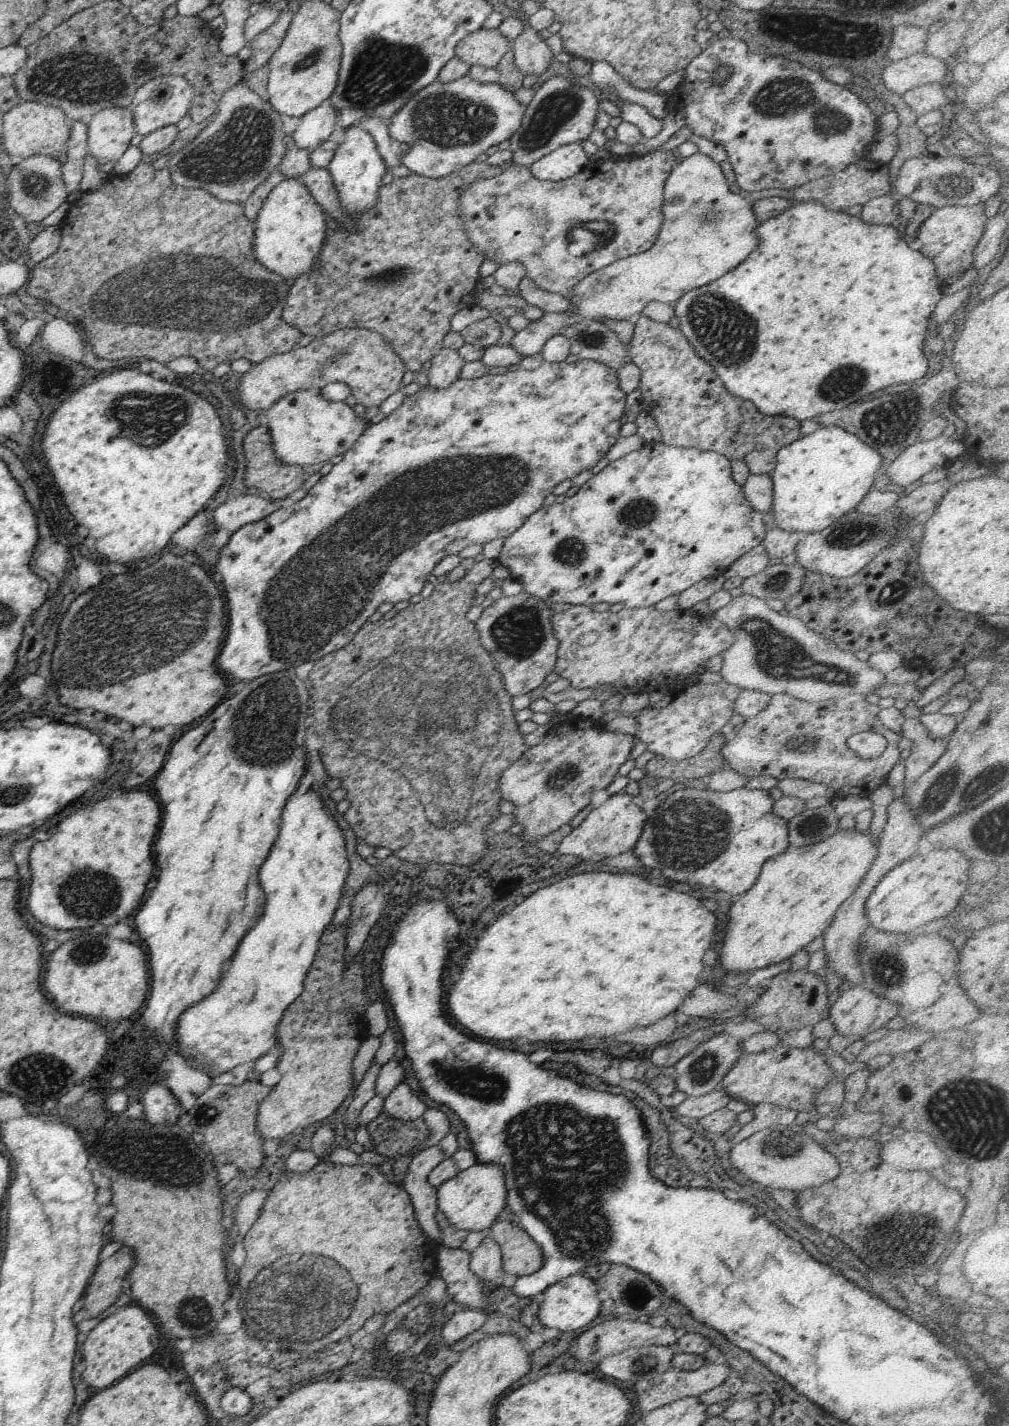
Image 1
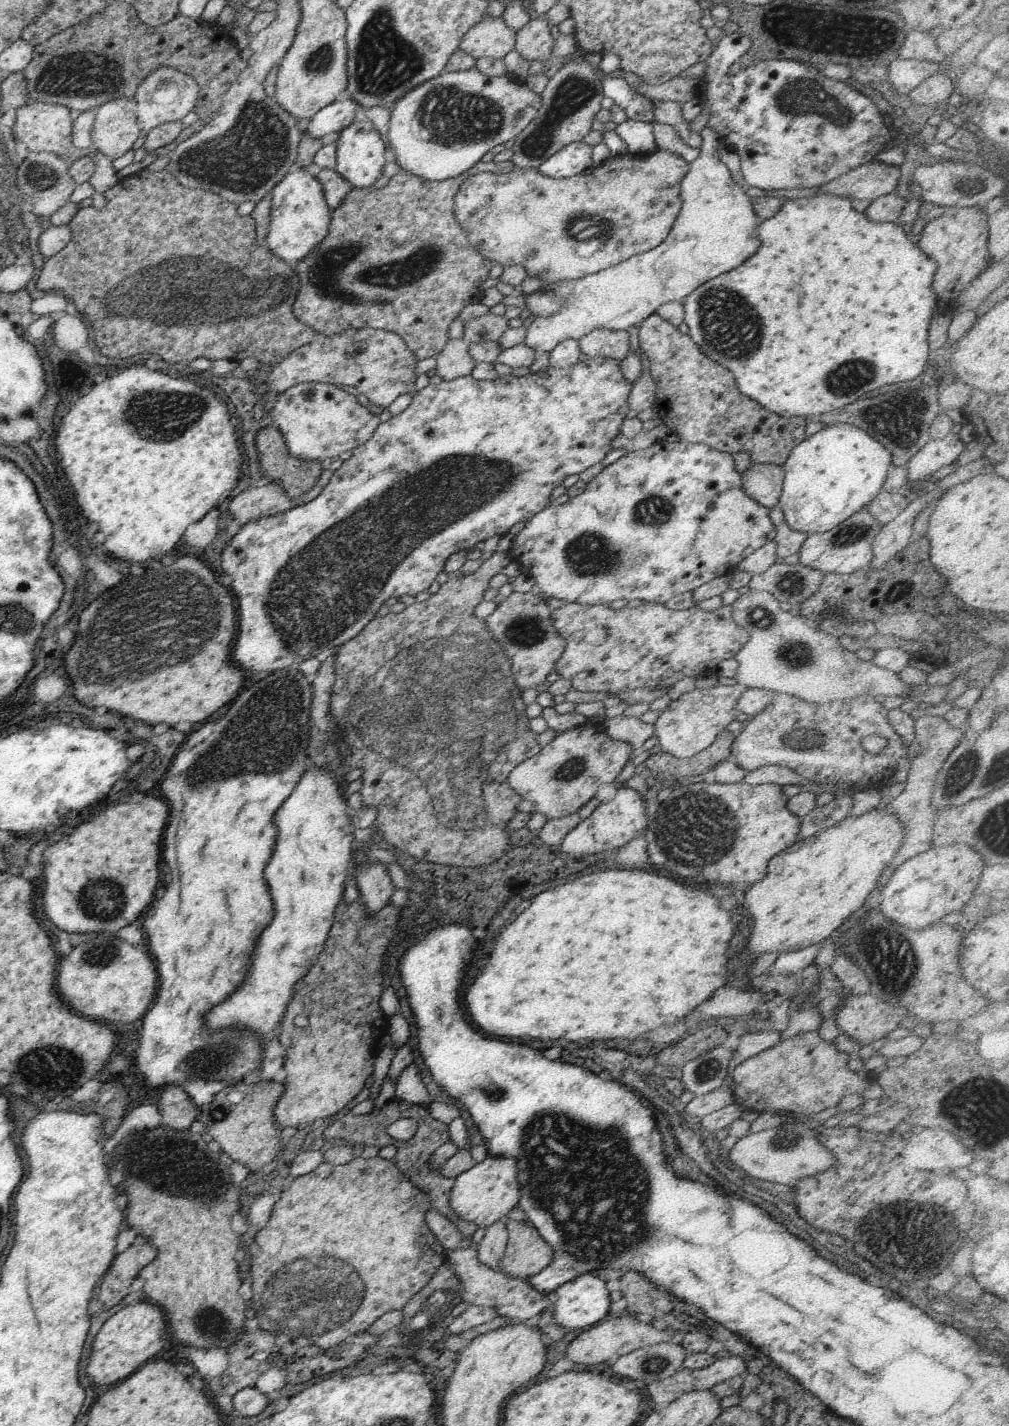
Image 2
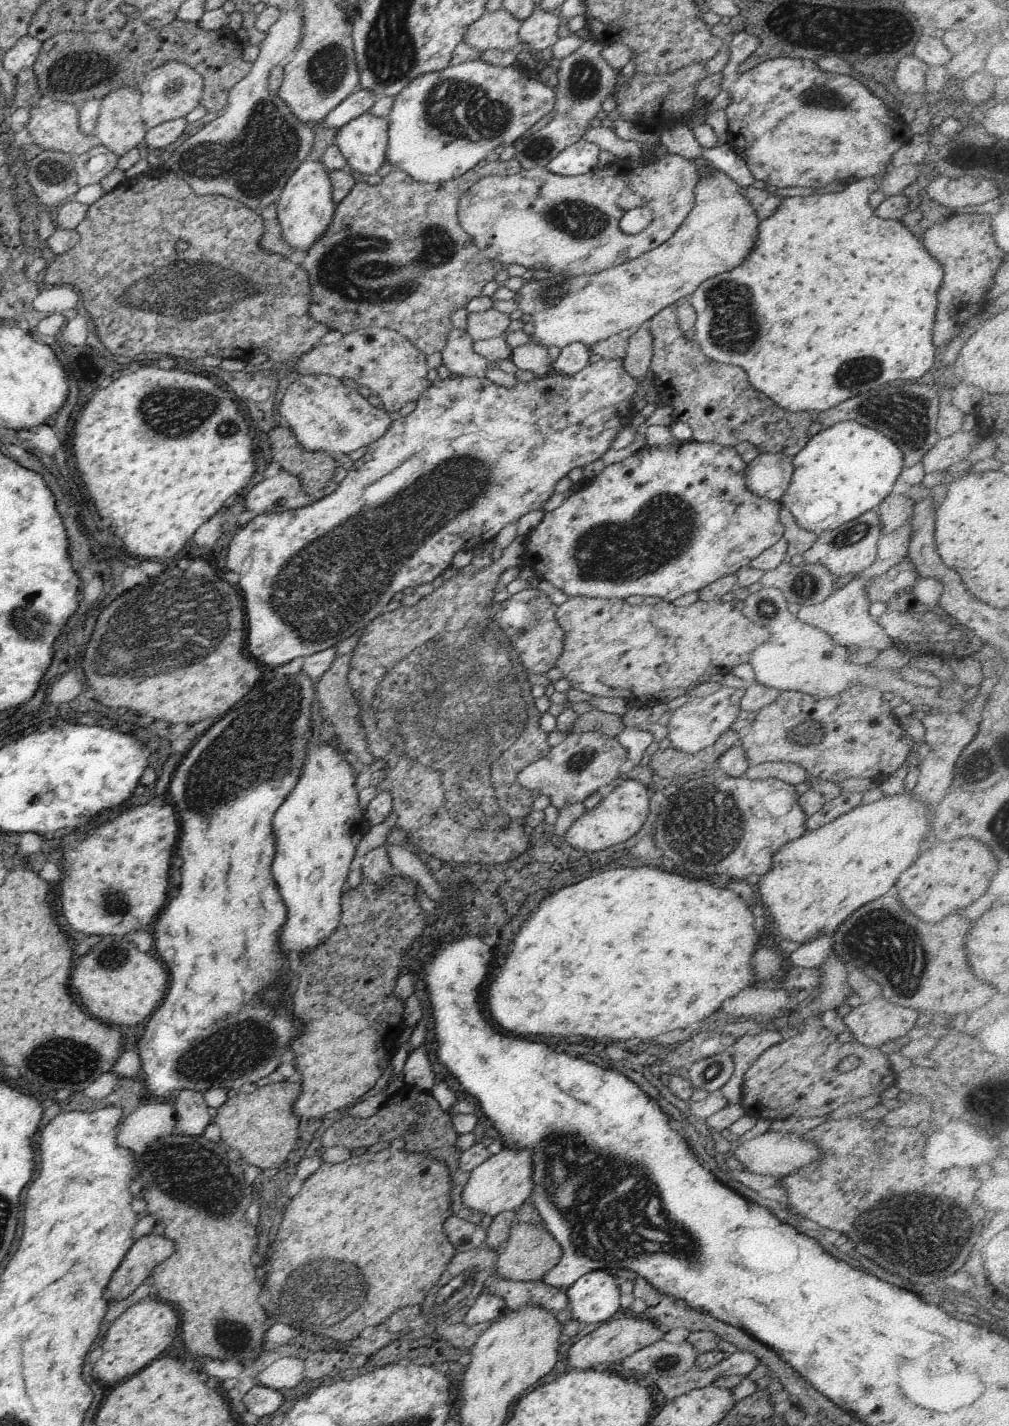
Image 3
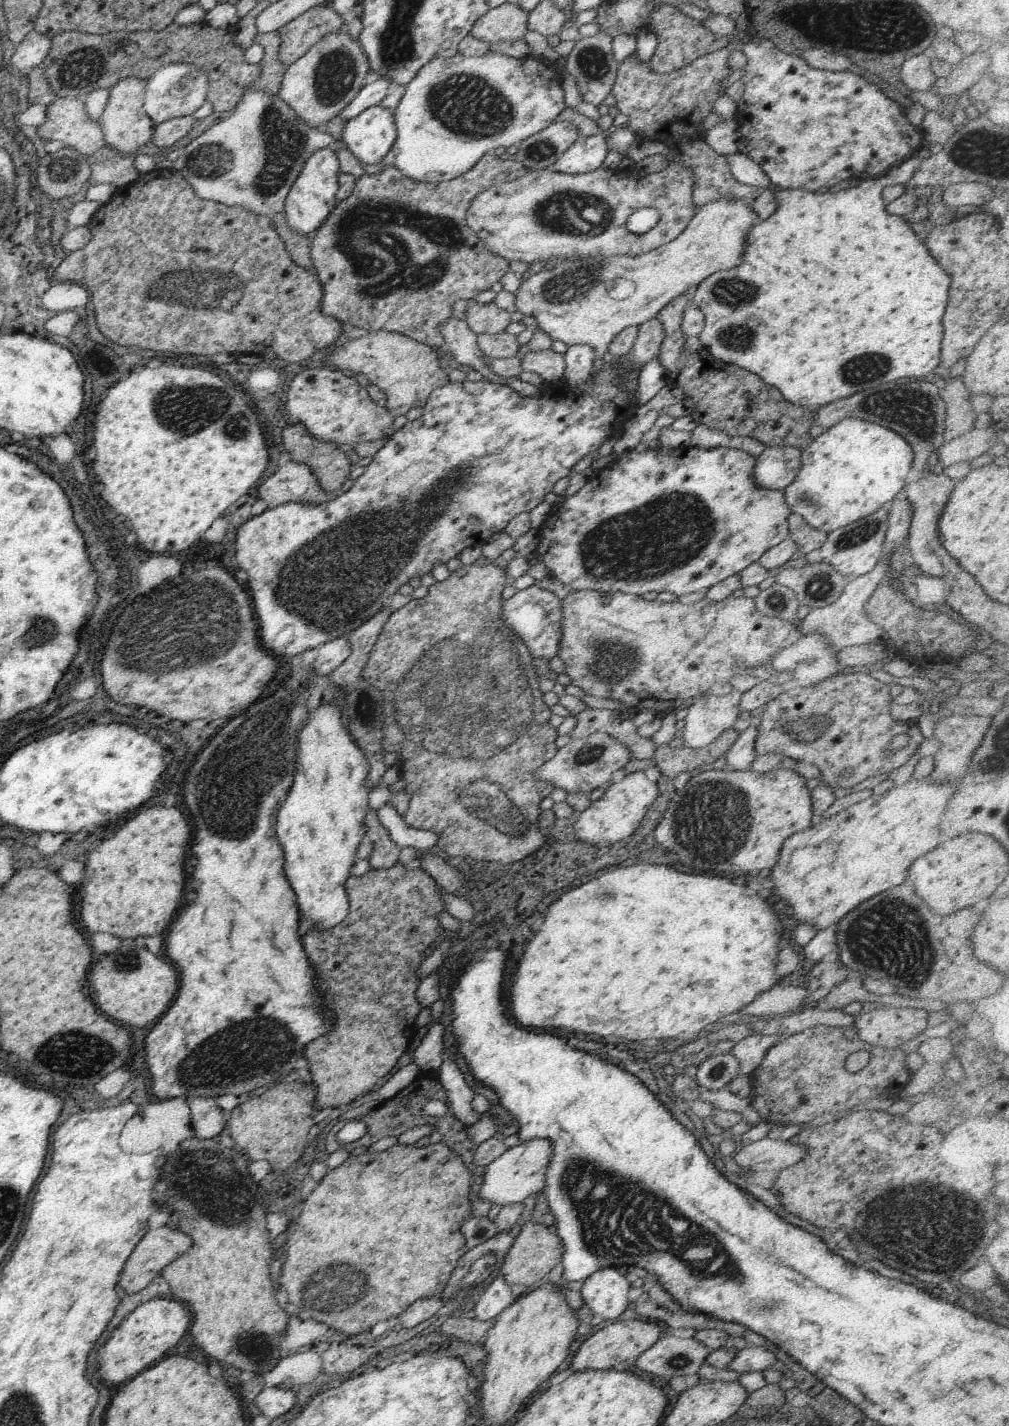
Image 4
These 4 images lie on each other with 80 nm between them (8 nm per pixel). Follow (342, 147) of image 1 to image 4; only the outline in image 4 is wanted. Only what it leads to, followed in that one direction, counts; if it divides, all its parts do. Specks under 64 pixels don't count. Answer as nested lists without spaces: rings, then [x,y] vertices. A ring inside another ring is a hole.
[[[373,105],[345,121],[339,138],[358,161],[373,164],[388,158],[396,137],[393,110]]]

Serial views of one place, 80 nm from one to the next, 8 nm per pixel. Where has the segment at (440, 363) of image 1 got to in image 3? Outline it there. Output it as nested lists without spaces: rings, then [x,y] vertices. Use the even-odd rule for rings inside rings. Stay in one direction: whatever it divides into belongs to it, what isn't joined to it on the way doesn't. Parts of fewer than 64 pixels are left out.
[[[452,328],[440,351],[442,365],[461,377],[484,377],[488,362],[472,349],[473,340],[465,329]]]

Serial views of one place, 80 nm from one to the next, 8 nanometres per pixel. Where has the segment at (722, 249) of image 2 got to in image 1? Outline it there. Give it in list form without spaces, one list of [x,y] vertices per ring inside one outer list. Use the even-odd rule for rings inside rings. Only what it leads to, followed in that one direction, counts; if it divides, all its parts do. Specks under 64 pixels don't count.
[[[695,152],[688,157],[679,158],[678,164],[664,182],[663,198],[662,225],[659,226],[659,232],[650,249],[622,258],[584,276],[569,292],[571,307],[559,312],[542,312],[539,319],[529,321],[525,328],[517,331],[507,345],[523,358],[539,353],[551,337],[556,337],[566,327],[581,321],[585,323],[602,319],[635,321],[641,316],[640,311],[649,303],[674,305],[682,294],[723,276],[739,262],[743,262],[743,258],[747,258],[749,252],[755,250],[757,238],[753,236],[753,232],[758,222],[752,211],[751,196],[730,192],[719,163],[709,159],[705,154]]]

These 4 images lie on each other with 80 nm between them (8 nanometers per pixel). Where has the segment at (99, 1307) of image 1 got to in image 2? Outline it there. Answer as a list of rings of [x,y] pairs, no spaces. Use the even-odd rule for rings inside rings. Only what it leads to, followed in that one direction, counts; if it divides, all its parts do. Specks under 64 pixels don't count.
[[[137,1240],[114,1259],[99,1284],[99,1300],[105,1308],[115,1306],[129,1292],[131,1281],[156,1257],[156,1248],[147,1240]]]

